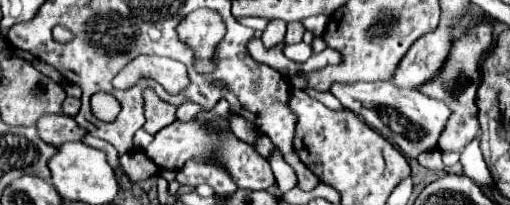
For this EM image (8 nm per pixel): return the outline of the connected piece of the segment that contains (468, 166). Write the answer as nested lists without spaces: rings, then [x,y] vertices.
[[[473,139],[473,143],[469,143],[463,151],[461,151],[461,165],[463,165],[463,173],[481,183],[481,185],[491,185],[493,179],[489,175],[489,169],[483,161],[481,149],[479,149],[479,139]]]

